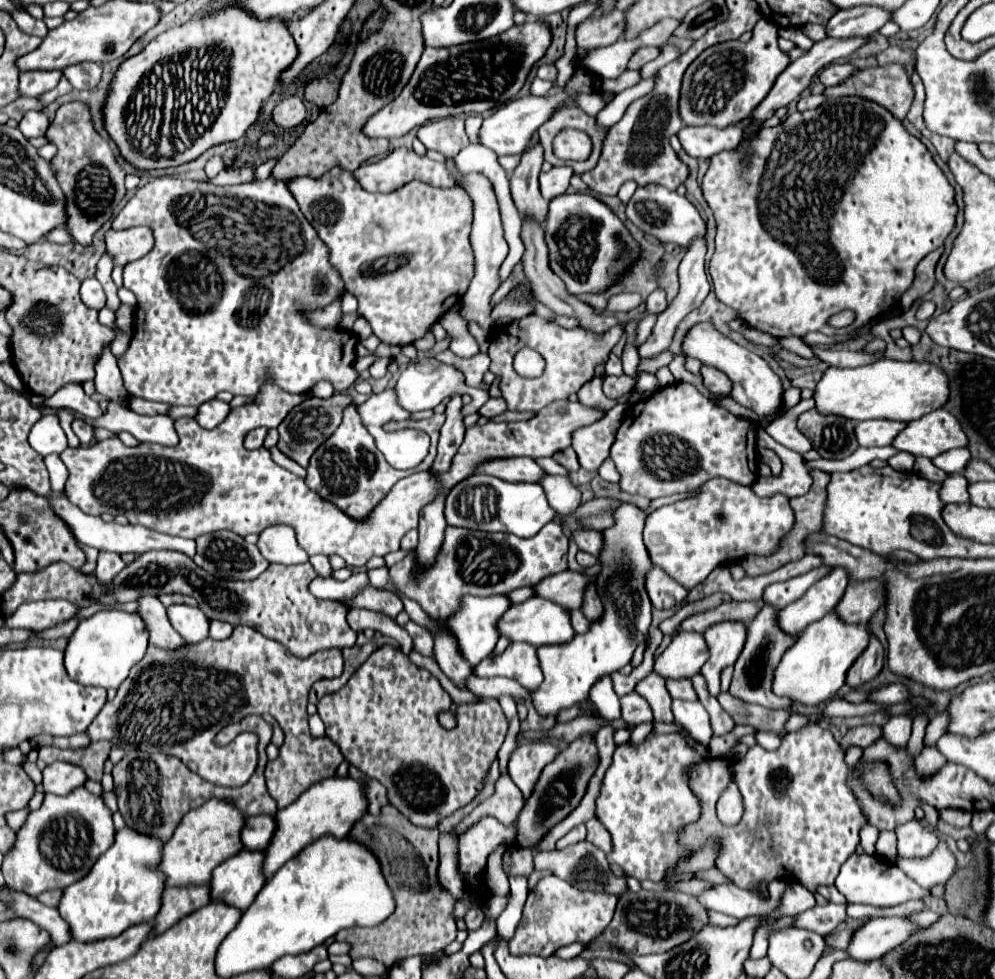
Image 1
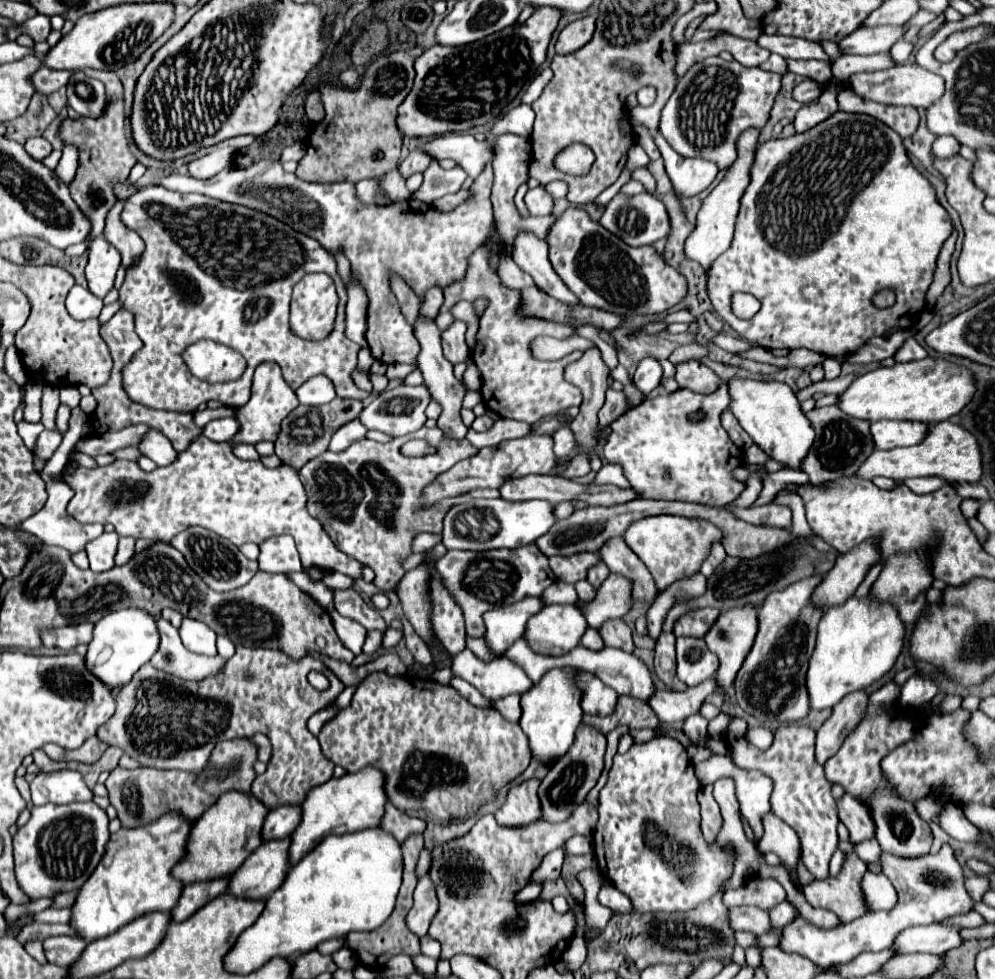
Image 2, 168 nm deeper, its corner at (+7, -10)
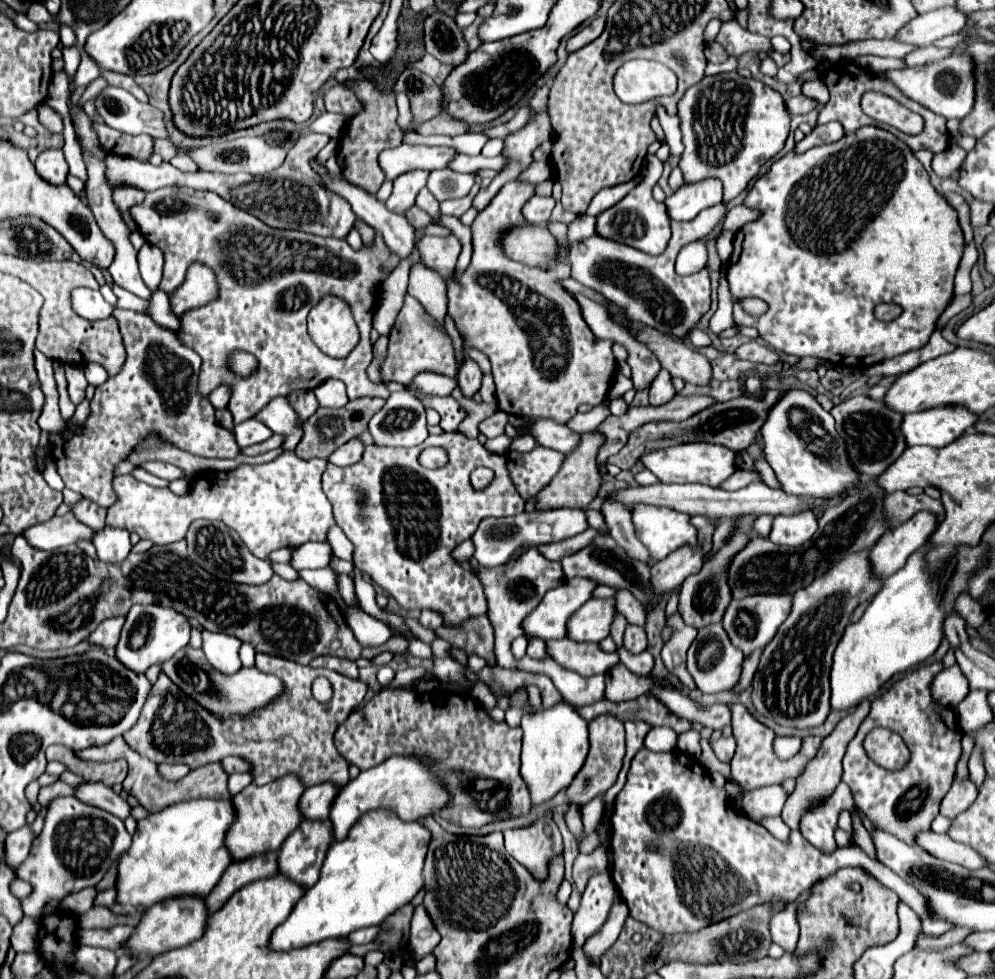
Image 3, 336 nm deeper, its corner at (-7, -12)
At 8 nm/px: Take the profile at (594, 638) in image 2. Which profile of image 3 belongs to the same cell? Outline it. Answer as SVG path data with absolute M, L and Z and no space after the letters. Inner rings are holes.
M619 648L617 652L619 652L621 662L623 662L633 674L637 674L637 676L649 676L649 674L651 674L651 670L653 670L653 656L651 656L647 650L641 652L641 654L631 654L631 652L627 652L625 648Z

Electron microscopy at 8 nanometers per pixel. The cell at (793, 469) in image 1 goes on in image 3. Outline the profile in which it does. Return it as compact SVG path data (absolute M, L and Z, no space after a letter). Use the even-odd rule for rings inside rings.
M799 512L793 516L777 516L773 520L771 540L785 546L801 546L817 532L817 516L813 512Z

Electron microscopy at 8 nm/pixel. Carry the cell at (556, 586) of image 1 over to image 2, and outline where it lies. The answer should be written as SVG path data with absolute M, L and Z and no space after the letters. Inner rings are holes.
M609 574L607 580L595 590L595 598L591 602L581 602L581 600L575 602L575 606L583 612L587 624L593 626L595 630L597 626L601 626L605 618L625 616L631 610L631 604L633 600L629 592L629 580L619 574Z

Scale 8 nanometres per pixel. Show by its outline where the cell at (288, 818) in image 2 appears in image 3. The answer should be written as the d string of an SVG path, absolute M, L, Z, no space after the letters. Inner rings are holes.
M317 784L305 790L301 798L301 812L307 820L325 820L329 818L331 802L339 794L339 788L335 784Z

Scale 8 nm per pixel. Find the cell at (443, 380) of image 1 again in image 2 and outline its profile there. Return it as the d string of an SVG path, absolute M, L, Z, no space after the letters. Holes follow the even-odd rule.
M401 384L379 394L359 414L369 430L381 430L391 436L405 436L425 424L425 408L431 402L429 390L421 386Z

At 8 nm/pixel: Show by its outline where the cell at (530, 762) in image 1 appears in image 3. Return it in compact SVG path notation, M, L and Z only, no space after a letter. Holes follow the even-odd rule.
M547 814L529 828L505 830L505 850L541 882L549 874L549 862L563 854L563 840L551 814Z

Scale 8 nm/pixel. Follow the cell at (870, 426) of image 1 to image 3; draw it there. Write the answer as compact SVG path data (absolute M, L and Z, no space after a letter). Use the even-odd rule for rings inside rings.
M941 406L929 408L927 412L907 414L903 418L901 432L907 440L907 446L925 444L941 448L957 440L977 420L979 416L963 406Z

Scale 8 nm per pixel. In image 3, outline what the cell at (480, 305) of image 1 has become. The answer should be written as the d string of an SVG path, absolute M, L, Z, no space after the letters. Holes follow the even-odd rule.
M465 358L465 364L463 368L459 370L459 388L461 388L461 394L465 398L473 398L481 386L481 370L479 366L471 360L471 358Z

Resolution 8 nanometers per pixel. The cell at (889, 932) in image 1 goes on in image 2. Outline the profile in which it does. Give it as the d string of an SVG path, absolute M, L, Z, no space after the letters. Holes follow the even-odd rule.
M911 926L897 934L893 944L889 946L897 956L913 954L913 952L929 952L929 954L945 954L951 948L961 944L959 928L947 926Z

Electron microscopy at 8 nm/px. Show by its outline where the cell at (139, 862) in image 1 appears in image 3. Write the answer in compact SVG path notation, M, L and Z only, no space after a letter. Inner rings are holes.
M189 800L189 802L179 802L179 804L173 804L173 806L167 806L163 808L163 812L155 812L143 820L137 822L137 832L133 836L133 844L131 848L119 858L119 878L117 878L117 902L119 904L135 904L135 906L145 906L145 908L151 908L153 904L157 904L159 900L167 900L167 898L173 898L173 896L181 896L181 894L193 894L193 896L207 896L213 886L219 882L219 878L223 876L223 872L227 870L227 866L233 862L233 856L231 852L227 850L225 846L225 836L231 828L231 824L235 822L237 818L237 812L235 812L235 806L231 800Z

